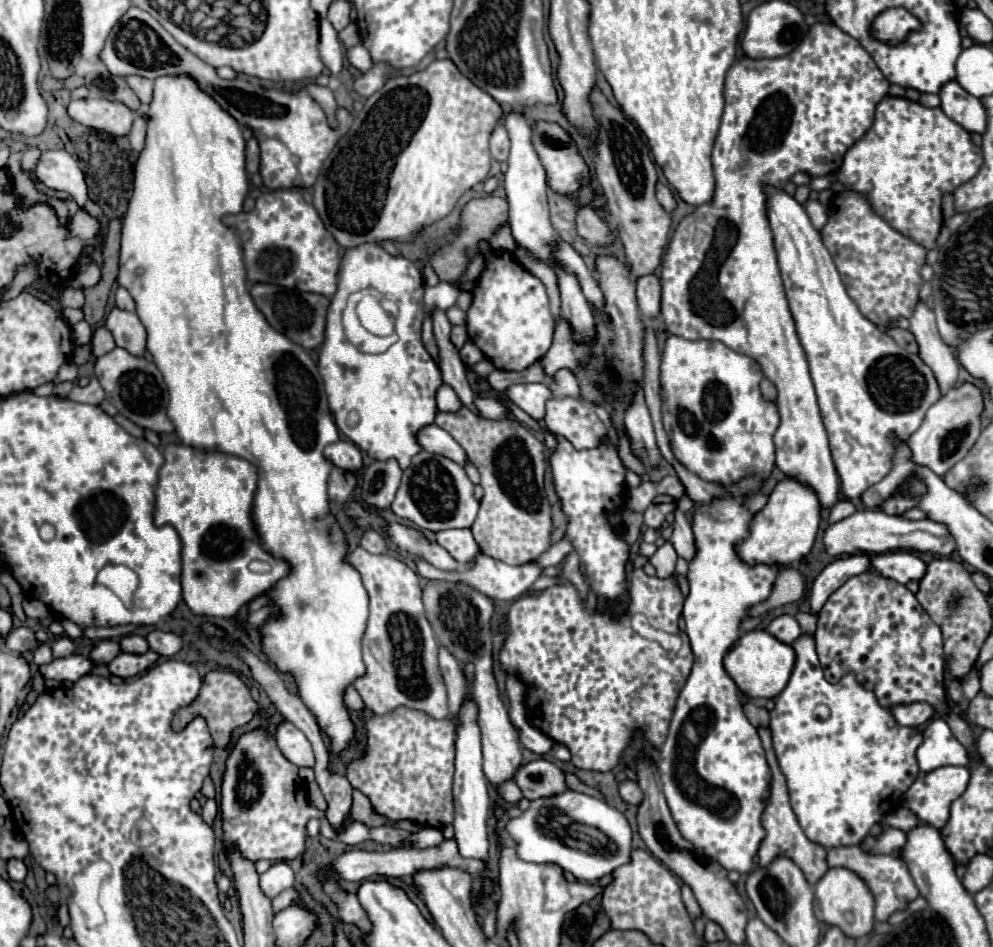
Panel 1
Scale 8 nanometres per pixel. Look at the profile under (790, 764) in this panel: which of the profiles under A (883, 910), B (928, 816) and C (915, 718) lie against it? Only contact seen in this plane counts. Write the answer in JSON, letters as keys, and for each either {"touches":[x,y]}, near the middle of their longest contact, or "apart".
{"A":{"touches":[843,846]},"B":{"touches":[907,789]},"C":{"touches":[898,723]}}

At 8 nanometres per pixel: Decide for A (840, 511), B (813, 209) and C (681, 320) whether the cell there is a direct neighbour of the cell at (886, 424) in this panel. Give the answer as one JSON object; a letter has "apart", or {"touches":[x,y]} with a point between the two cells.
{"A":{"touches":[850,499]},"B":{"touches":[809,218]},"C":{"touches":[797,334]}}

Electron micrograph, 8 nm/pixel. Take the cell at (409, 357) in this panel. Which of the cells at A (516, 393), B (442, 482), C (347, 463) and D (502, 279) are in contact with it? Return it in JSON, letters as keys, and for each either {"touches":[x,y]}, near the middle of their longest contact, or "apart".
{"A":"apart","B":{"touches":[411,459]},"C":{"touches":[353,443]},"D":"apart"}

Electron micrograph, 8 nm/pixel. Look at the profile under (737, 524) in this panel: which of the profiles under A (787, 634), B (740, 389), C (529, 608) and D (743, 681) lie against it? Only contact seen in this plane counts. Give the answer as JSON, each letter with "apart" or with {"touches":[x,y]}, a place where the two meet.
{"A":"apart","B":{"touches":[745,478]},"C":{"touches":[678,695]},"D":{"touches":[725,668]}}

